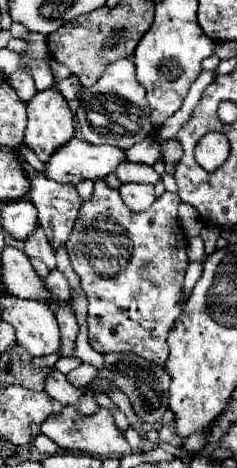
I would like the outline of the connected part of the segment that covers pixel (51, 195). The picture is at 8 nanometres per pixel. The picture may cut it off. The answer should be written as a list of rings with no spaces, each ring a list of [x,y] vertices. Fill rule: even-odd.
[[[26,162],[24,170],[30,180],[28,200],[38,208],[38,222],[44,228],[52,250],[68,242],[74,220],[80,210],[80,198],[74,186],[62,186],[48,180],[44,174],[34,172]]]

